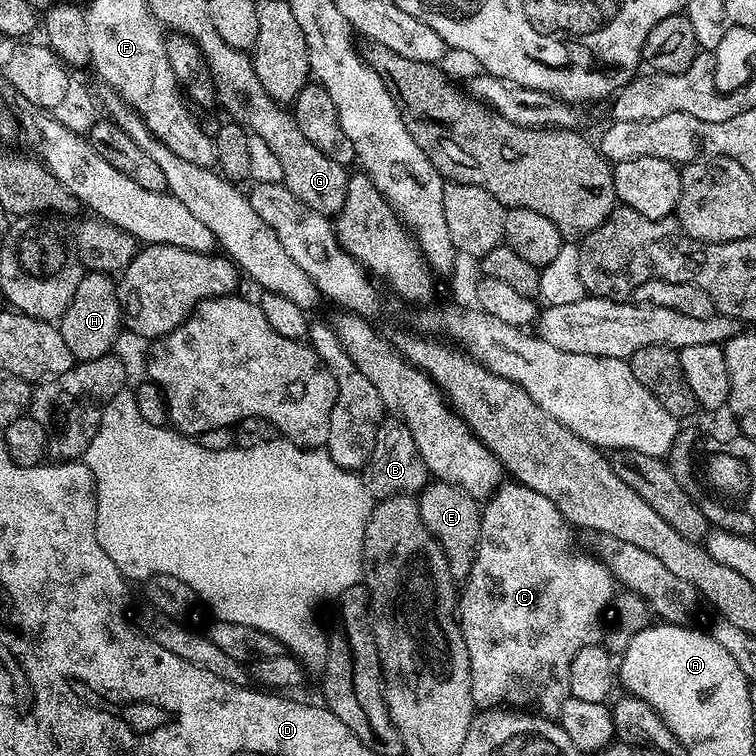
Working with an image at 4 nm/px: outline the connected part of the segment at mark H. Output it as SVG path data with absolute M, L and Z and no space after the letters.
M85 271L78 290L70 306L60 315L58 327L66 347L70 349L73 361L93 360L109 355L122 333L122 313L120 311L120 293L115 279L107 272Z

